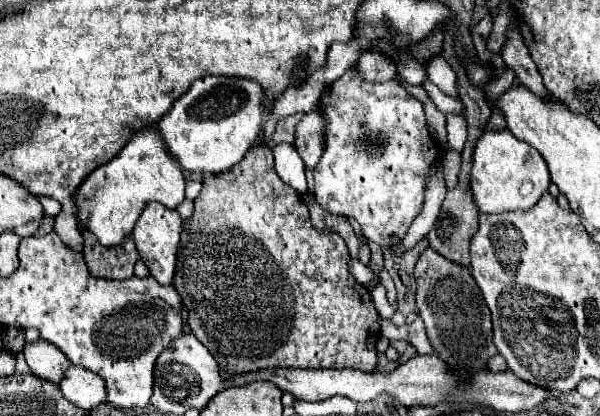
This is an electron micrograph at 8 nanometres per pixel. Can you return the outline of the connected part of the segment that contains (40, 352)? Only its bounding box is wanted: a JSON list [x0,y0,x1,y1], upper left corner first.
[23,339,71,385]

